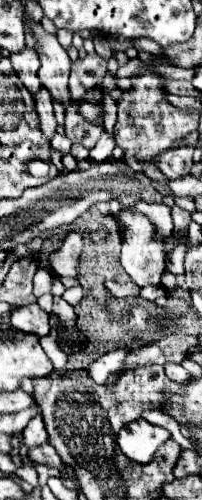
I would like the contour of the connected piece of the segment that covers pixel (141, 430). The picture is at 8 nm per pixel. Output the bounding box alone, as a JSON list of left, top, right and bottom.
[118,418,170,464]

